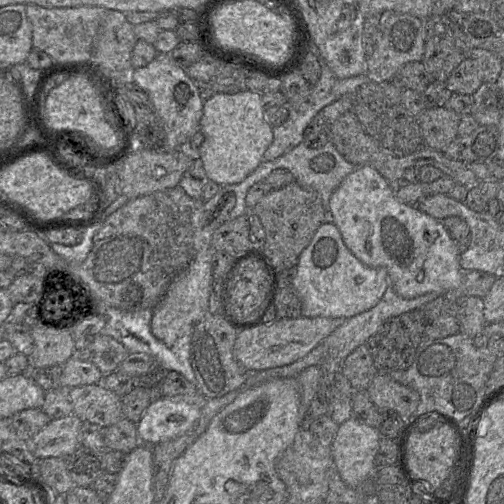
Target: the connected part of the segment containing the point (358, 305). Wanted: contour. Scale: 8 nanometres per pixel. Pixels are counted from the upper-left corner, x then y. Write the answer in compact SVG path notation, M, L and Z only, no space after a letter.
M327 219L300 254L291 287L301 301L302 316L345 320L373 308L389 284L388 272L368 267L358 260L344 244L337 226Z

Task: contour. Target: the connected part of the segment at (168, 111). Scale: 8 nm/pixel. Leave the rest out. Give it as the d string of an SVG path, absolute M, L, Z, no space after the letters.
M158 54L157 57L152 62L150 62L148 65L146 65L145 67L132 69L130 74L129 74L129 80L132 81L133 83L135 83L136 85L138 85L143 91L145 91L148 94L156 114L159 116L159 118L163 122L163 127L164 127L164 130L165 130L164 149L151 149L151 150L180 150L180 149L188 149L188 143L189 143L190 139L199 130L199 122L200 122L202 114L203 114L203 104L204 104L204 101L200 97L200 94L198 92L198 88L196 86L196 82L194 80L192 80L188 76L188 74L186 72L186 69L184 69L184 68L180 67L179 65L177 65L176 63L174 63L169 58L169 55Z

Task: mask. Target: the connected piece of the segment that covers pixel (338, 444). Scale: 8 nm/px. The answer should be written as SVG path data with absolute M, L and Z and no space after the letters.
M354 417L339 425L331 452L334 466L347 486L356 488L365 480L374 479L380 439L377 427L370 427Z

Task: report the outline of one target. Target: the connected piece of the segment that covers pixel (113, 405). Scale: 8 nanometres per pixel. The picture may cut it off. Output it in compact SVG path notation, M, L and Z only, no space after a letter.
M102 383L73 387L68 390L68 395L73 414L82 422L106 428L123 417L121 396L105 388Z

